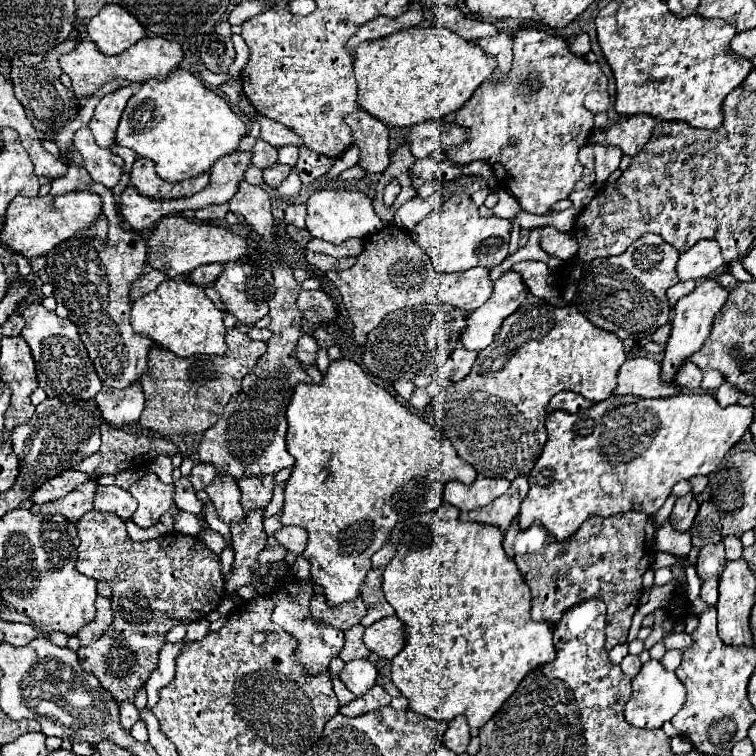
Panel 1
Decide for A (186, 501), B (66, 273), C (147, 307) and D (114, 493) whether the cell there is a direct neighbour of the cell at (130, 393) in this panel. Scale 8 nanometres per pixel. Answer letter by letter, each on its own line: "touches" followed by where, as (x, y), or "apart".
A: apart
B: touches (122, 387)
C: apart
D: apart

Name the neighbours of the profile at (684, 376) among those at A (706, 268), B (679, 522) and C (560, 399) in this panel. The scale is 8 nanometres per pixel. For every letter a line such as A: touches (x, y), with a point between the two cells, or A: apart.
A: apart
B: apart
C: apart

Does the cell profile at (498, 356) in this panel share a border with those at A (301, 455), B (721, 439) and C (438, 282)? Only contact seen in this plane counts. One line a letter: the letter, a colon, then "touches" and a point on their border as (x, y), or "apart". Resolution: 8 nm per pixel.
A: touches (460, 457)
B: touches (543, 446)
C: apart

